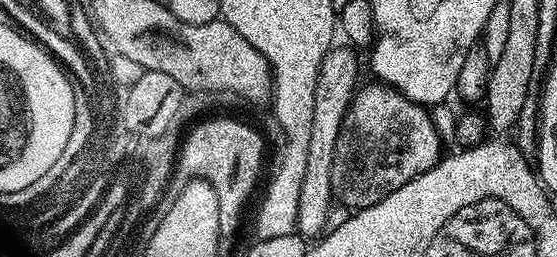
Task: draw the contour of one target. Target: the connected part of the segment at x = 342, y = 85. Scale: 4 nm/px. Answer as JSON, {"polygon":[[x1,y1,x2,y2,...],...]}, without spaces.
{"polygon":[[344,43,337,44,329,49,318,71,318,87,314,87,314,127,310,131,310,151,306,175,302,181,302,191,298,199,295,227,295,232,305,239,319,238,329,228,328,212,331,211,332,205,334,206,332,160,340,131,344,127,344,116,358,88,356,80,360,77,360,61,356,56,358,53,355,48]]}

